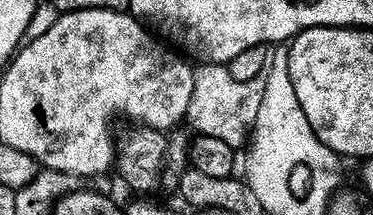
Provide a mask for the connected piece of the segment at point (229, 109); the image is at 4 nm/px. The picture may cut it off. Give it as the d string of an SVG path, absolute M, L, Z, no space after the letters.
M205 63L195 71L193 97L186 120L198 134L218 137L231 147L244 146L255 127L266 87L266 76L251 81L237 81L226 64Z

